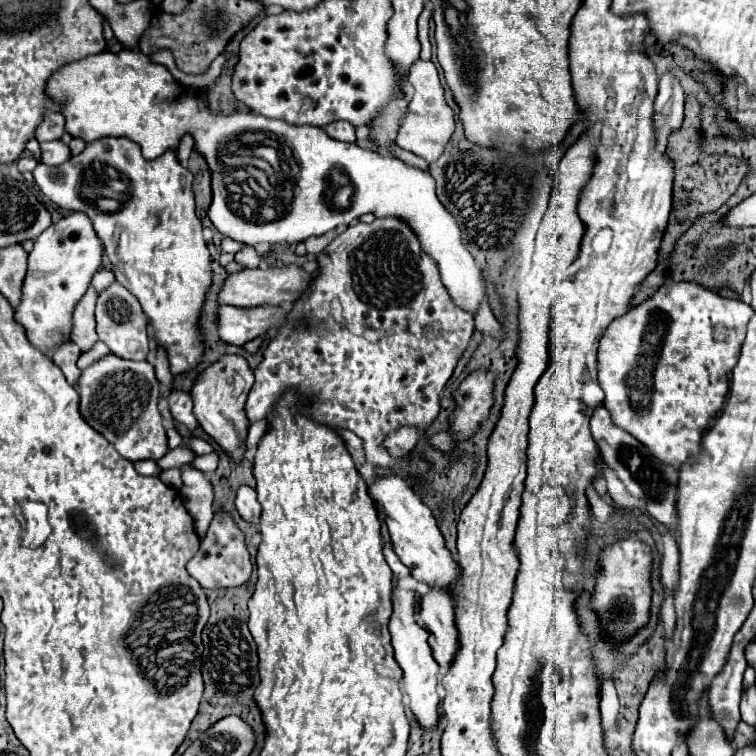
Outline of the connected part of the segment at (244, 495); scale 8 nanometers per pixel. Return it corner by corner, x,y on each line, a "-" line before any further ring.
242,485
236,493
236,509
242,519
250,521
250,517
260,515
260,503
256,499
256,491
248,485

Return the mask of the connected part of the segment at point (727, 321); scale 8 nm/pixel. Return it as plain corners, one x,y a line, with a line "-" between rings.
678,281
672,285
662,285
660,289
656,289
656,293
652,297
648,297
646,301
638,303
636,307
630,307
624,315
616,317
610,327
604,331
602,339
600,339
600,347
598,347
598,383
604,391
604,407
608,409
612,423
618,425
620,429
628,431
630,435
634,435
660,463
664,465
672,465
672,467
680,467
682,463
686,463
690,457
698,455
702,451
702,435
706,433
706,427
710,423
710,419
724,407
726,401
726,393
728,393
728,373
734,369
738,355
740,355
740,345
744,343
744,335
746,335
746,325
750,321
750,317
754,315
752,307
748,303
744,303
742,299
730,299
724,297
696,281

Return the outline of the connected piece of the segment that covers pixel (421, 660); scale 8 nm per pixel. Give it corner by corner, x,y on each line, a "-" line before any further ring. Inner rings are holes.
394,589
394,613
390,619
390,633
392,633
392,647
396,653
396,661
400,669
404,671
404,691
408,697
408,709
412,711
418,725
428,733
438,723
438,707
440,707
440,693
438,693
438,663
432,657
430,645
428,645
428,633
418,627
414,619
414,603
416,593
414,591
402,591

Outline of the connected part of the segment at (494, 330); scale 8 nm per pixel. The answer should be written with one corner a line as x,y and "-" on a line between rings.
487,294
481,303
474,320
475,328
477,328
484,336
490,335
492,337
500,337
500,335
502,335
500,323
491,310

